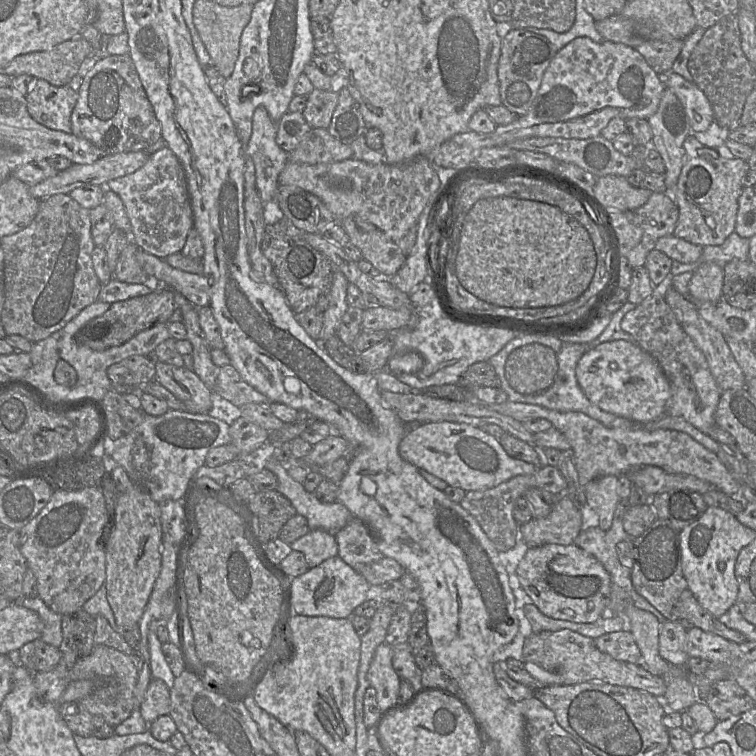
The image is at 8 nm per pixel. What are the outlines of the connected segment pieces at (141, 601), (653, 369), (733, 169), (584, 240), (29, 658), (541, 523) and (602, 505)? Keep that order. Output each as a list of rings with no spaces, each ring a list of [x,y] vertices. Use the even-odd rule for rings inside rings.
[[[134,485],[129,491],[120,493],[115,508],[115,524],[105,543],[106,576],[105,586],[109,606],[119,628],[133,628],[141,619],[153,590],[154,583],[160,573],[162,556],[161,511],[149,493]]]
[[[625,340],[599,344],[580,358],[576,367],[576,378],[591,403],[605,412],[626,418],[635,424],[652,422],[667,414],[667,403],[671,398],[669,380],[658,361],[638,344]]]
[[[693,135],[684,141],[685,163],[673,190],[679,216],[674,236],[699,246],[718,246],[735,231],[742,179],[750,170],[748,162],[727,158],[708,148]]]
[[[508,196],[478,200],[467,213],[460,233],[456,276],[471,294],[488,303],[511,308],[558,306],[580,297],[597,265],[587,230],[573,217],[547,203]]]
[[[40,638],[24,644],[16,653],[17,661],[30,672],[53,669],[61,660],[59,648],[43,642]]]
[[[567,495],[559,497],[545,518],[519,525],[519,535],[529,548],[545,544],[570,545],[582,531],[583,514]]]
[[[603,476],[589,482],[585,488],[585,500],[599,518],[599,528],[610,529],[615,508],[620,501],[618,492],[618,476]]]

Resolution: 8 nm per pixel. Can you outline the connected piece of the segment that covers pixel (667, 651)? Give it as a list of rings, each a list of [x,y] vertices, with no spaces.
[[[670,622],[660,626],[659,654],[674,666],[684,666],[689,659],[686,652],[687,628],[683,622]]]

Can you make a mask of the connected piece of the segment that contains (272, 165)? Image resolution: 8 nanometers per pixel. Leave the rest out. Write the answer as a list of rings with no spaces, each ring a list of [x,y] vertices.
[[[261,106],[257,107],[253,113],[252,134],[251,134],[251,137],[249,139],[249,142],[245,146],[245,156],[250,157],[254,163],[256,189],[257,189],[259,197],[262,201],[262,206],[266,202],[268,202],[268,201],[272,200],[274,197],[276,197],[276,195],[279,191],[278,176],[288,162],[289,153],[287,153],[283,149],[281,149],[278,146],[278,144],[276,143],[277,131],[278,131],[278,125],[276,122],[274,122],[270,118],[266,109],[264,107],[261,107]]]

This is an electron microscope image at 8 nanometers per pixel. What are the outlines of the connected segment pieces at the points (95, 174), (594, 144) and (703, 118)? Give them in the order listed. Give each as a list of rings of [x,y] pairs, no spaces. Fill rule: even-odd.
[[[136,151],[107,155],[93,164],[72,164],[66,170],[58,172],[57,175],[47,178],[40,183],[30,185],[29,191],[34,198],[42,201],[54,195],[69,194],[74,189],[81,187],[103,186],[106,190],[109,181],[138,171],[147,163],[149,157],[150,155],[147,151]]]
[[[599,135],[588,139],[565,139],[554,137],[528,137],[521,138],[507,145],[516,150],[529,150],[532,152],[544,153],[557,161],[572,163],[590,172],[596,178],[608,175],[628,177],[636,169],[643,168],[631,155],[623,155],[617,151],[612,141]]]
[[[667,72],[659,76],[664,86],[680,100],[692,130],[706,131],[714,121],[714,112],[704,92],[693,81],[690,82],[677,73]]]

